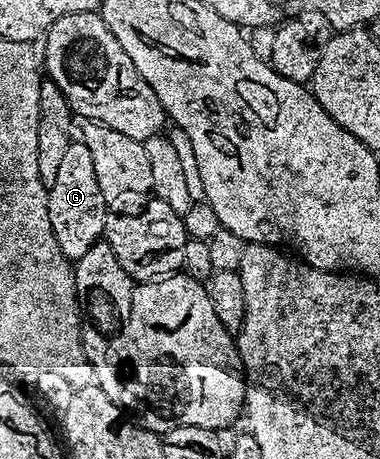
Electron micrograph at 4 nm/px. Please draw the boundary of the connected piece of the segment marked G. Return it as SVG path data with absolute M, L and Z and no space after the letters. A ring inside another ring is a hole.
M73 141L67 146L54 185L48 188L48 212L50 229L54 229L54 241L58 241L58 249L62 249L70 261L86 257L86 252L104 238L110 204L102 197L102 189L98 189L94 161L90 157L90 149L86 149L82 141Z

